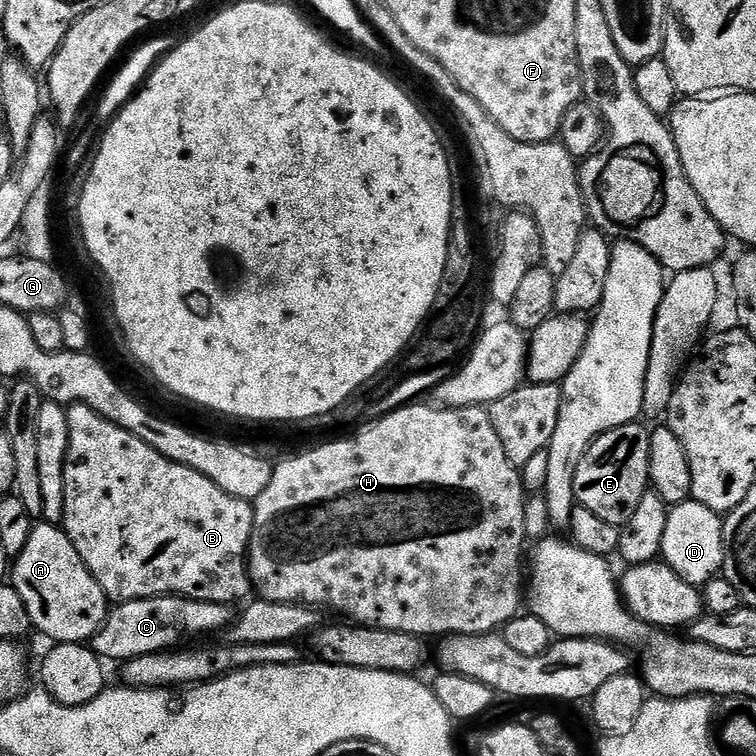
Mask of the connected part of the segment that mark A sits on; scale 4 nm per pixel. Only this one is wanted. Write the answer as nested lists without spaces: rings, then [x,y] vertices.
[[[47,522],[33,523],[30,539],[11,565],[10,583],[26,606],[33,629],[56,644],[83,645],[91,641],[110,611],[107,594],[82,562],[82,554],[74,550],[74,542],[70,542],[63,527]]]

